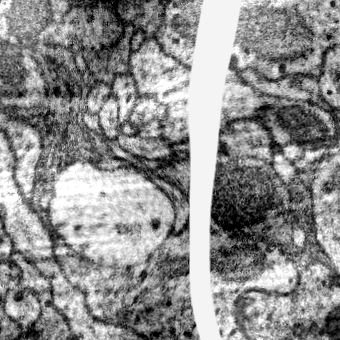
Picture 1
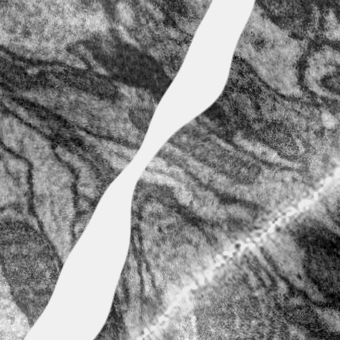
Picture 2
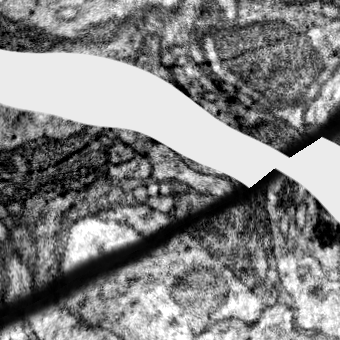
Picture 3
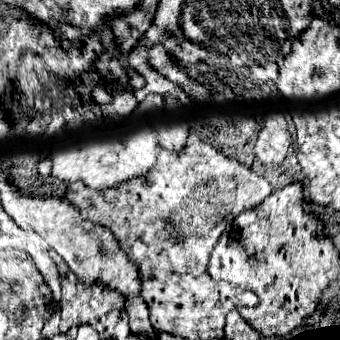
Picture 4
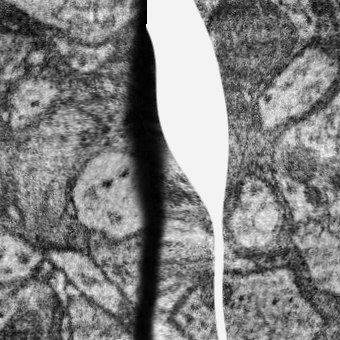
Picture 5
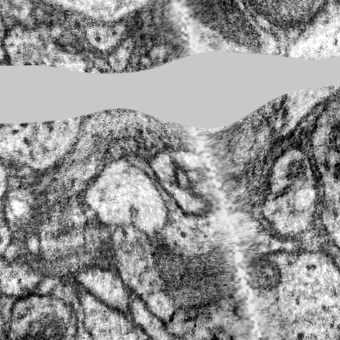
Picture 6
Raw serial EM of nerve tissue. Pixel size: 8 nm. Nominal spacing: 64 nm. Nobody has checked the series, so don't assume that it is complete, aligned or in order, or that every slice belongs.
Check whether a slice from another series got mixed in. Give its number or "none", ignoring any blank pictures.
2

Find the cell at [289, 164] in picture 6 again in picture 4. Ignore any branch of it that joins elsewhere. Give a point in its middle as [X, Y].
[273, 143]

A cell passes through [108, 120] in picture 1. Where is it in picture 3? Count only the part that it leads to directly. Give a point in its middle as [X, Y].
[119, 154]

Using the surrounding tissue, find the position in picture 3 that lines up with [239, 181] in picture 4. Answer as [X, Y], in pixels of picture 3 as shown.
[222, 281]

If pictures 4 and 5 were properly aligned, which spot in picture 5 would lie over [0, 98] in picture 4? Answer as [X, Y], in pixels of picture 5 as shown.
[1, 75]

